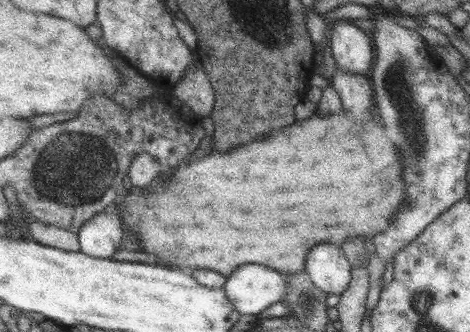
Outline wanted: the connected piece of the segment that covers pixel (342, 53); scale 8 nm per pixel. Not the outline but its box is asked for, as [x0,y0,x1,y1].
[329,18,370,75]

